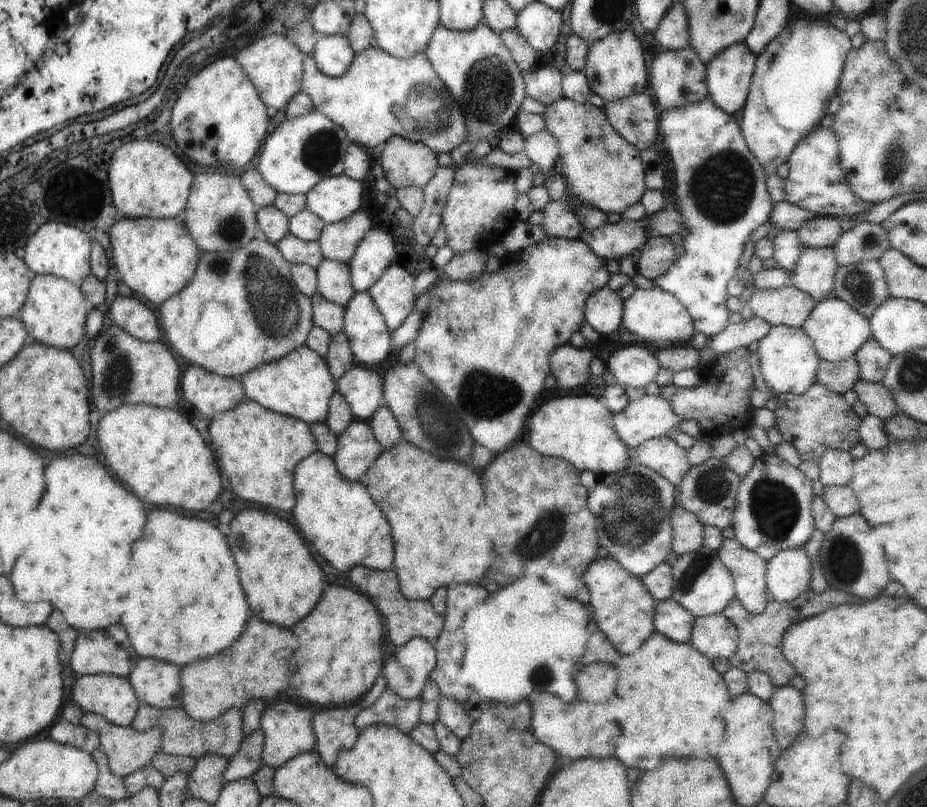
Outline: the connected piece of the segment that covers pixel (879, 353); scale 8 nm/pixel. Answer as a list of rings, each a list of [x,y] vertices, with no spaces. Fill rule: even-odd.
[[[870,337],[853,357],[859,364],[860,378],[873,383],[880,383],[893,359],[893,354],[882,348],[876,339]]]

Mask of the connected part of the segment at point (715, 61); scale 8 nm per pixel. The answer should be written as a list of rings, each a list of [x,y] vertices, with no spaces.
[[[737,42],[721,50],[710,62],[705,64],[707,98],[726,114],[733,115],[743,109],[750,90],[756,57],[757,55],[747,47],[746,43]]]

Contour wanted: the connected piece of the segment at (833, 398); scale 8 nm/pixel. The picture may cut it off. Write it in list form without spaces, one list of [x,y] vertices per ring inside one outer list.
[[[814,382],[812,383],[802,394],[796,394],[796,393],[779,393],[777,394],[776,398],[776,408],[774,408],[774,416],[776,418],[775,426],[783,436],[783,440],[786,442],[789,442],[800,455],[800,458],[802,460],[809,460],[812,462],[816,462],[820,455],[826,450],[826,449],[836,449],[839,451],[849,451],[852,446],[854,446],[856,443],[860,443],[861,440],[859,439],[859,426],[862,422],[862,419],[854,412],[854,409],[852,409],[852,406],[848,405],[846,403],[846,400],[844,399],[843,395],[840,393],[835,393],[834,391],[831,391],[826,385],[823,385],[820,382]]]

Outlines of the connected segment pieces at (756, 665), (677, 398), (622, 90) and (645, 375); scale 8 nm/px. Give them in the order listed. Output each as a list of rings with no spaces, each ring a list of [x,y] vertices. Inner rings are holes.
[[[809,588],[805,593],[802,593],[798,598],[790,602],[770,598],[766,603],[766,608],[761,613],[755,615],[748,612],[742,606],[742,603],[734,597],[721,612],[734,624],[739,636],[736,652],[729,659],[731,666],[739,668],[745,673],[762,671],[770,677],[775,687],[788,685],[790,679],[797,674],[797,670],[793,664],[790,664],[785,659],[782,653],[782,641],[786,630],[799,620],[816,616],[826,609],[850,602],[858,602],[858,600],[851,594],[846,594],[841,590],[827,588],[824,592],[817,593]]]
[[[740,347],[729,353],[718,355],[715,362],[705,372],[700,385],[686,388],[677,385],[660,387],[660,396],[665,397],[682,420],[698,422],[701,433],[713,436],[716,431],[738,431],[752,426],[753,406],[751,392],[753,376],[758,368],[758,358],[748,347]]]
[[[624,29],[622,32],[613,32],[604,39],[589,44],[589,51],[585,57],[584,70],[591,91],[598,94],[605,101],[618,100],[648,90],[648,73],[646,62],[642,56],[642,46],[634,32]]]
[[[638,342],[620,346],[604,363],[605,370],[623,387],[645,387],[661,368],[655,349]]]

